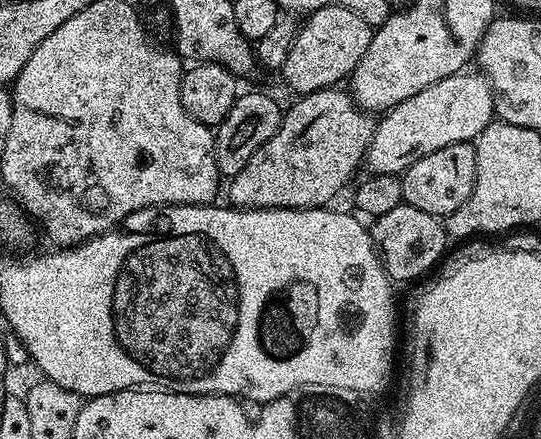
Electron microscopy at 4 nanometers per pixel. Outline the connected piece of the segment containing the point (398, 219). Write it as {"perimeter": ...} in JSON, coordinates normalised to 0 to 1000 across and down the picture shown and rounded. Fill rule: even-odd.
{"perimeter":[[[749,460],[732,469],[732,478],[717,478],[717,487],[697,494],[682,522],[699,595],[728,642],[765,638],[784,626],[815,588],[828,554],[819,503],[811,494],[784,487],[784,478],[769,478],[769,469],[754,469]]]}

